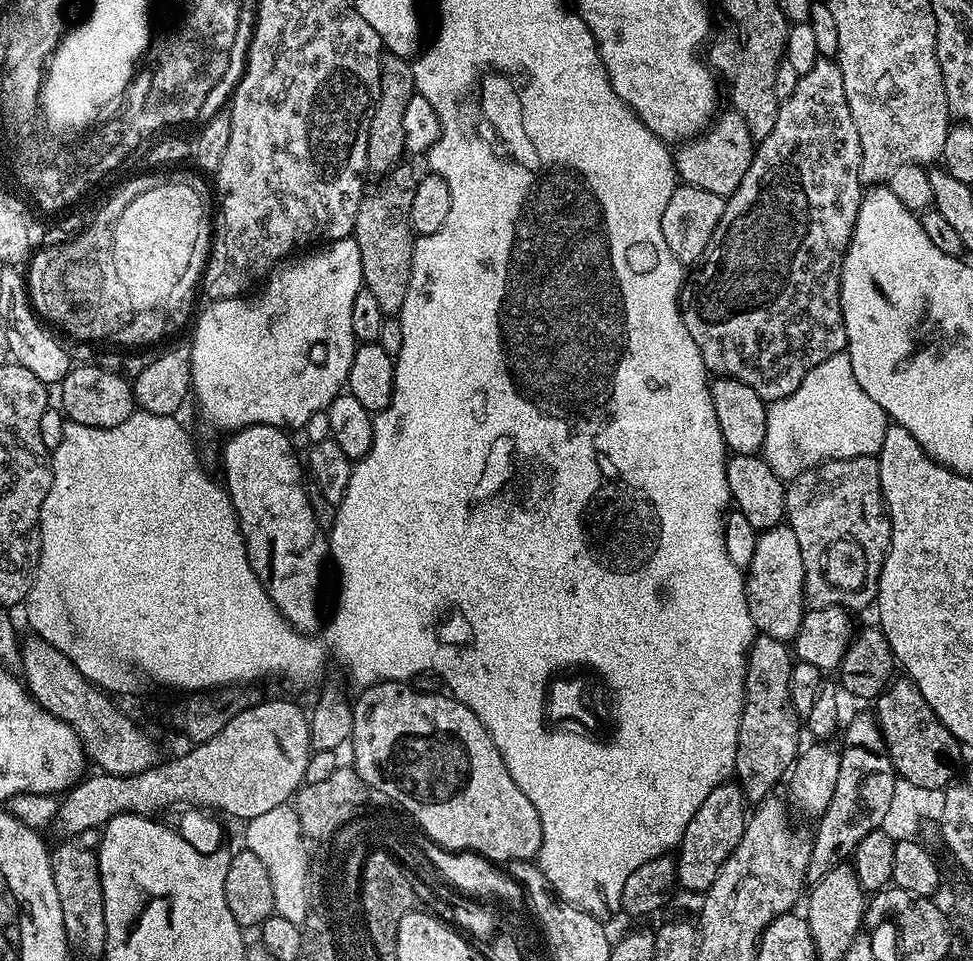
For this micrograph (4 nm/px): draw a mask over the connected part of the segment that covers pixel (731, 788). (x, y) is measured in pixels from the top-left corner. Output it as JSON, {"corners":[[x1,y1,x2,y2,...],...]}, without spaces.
{"corners":[[725,782,706,794,706,802,702,802,694,818,690,818,683,825,684,833,674,856,676,878,681,889,685,888,686,891,697,894,707,892,718,870,722,870,726,858,730,858,730,854,740,845,744,825,749,817,744,808,746,809,746,801,739,783]]}

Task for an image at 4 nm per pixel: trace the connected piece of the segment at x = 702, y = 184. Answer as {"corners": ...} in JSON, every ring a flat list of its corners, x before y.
{"corners":[[721,111,700,135,685,139,679,145,681,148,674,152,676,174,683,183,725,198,738,190,742,178,746,178,746,170,750,170,752,157,756,155,756,144,746,118,738,111,727,111]]}

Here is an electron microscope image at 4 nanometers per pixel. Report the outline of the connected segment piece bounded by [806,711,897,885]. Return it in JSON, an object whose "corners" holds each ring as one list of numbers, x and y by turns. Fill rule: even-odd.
{"corners":[[871,711,860,712,847,724,848,721,842,728,844,744,840,748,838,783,834,786,834,798,830,798,830,806,826,806,824,813,815,821,816,832,814,828,810,836,810,866,806,866,806,881,809,885,826,878,832,868,851,857,858,842,862,842,866,834,881,827,894,793,896,769,888,757,884,735,880,733,880,724,875,715]]}

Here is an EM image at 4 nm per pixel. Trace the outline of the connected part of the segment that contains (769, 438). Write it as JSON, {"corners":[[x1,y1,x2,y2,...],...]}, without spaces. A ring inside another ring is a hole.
{"corners":[[847,351,826,358,826,362,818,362,814,370,802,378,798,390,784,399,773,400,768,404,767,430,761,453,772,470,787,482,796,477,798,472,826,460,845,460,858,456,876,456,882,446,882,438,886,438,886,430,890,427,888,415,858,386,858,378,854,378,854,366,850,366]]}

